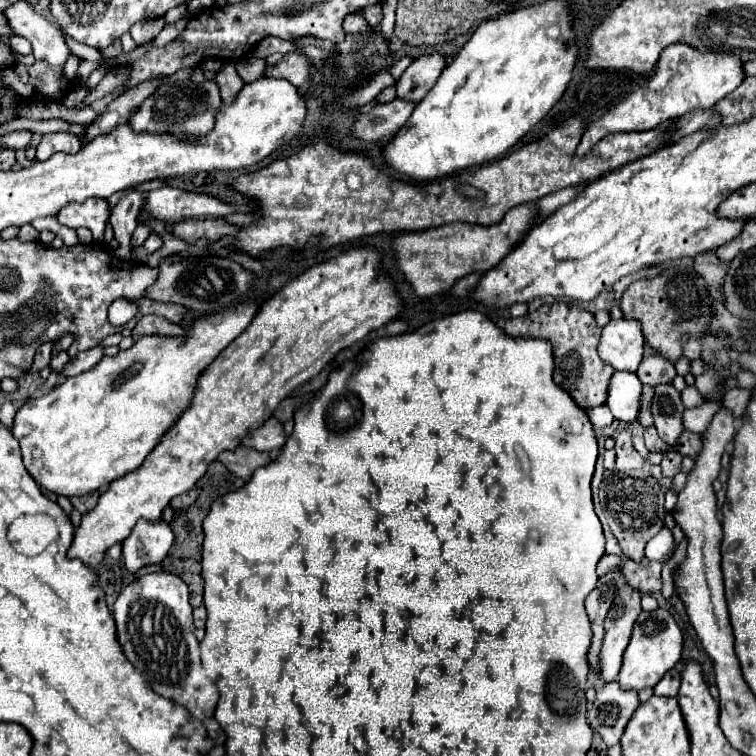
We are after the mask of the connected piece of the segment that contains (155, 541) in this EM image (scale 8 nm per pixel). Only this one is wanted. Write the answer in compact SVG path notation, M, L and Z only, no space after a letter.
M139 520L133 532L121 542L123 564L135 574L139 568L149 564L159 564L173 544L173 530L167 522L147 522Z

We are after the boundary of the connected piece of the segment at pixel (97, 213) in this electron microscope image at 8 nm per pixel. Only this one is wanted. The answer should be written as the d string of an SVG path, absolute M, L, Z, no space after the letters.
M87 198L85 202L71 206L63 206L57 214L57 222L61 222L67 228L79 228L85 226L93 232L95 242L103 242L103 230L109 220L109 206L103 198Z

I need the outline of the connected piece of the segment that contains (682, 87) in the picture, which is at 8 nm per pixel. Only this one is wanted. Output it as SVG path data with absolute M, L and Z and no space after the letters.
M671 44L667 46L667 50L663 50L655 68L655 76L585 130L577 146L577 154L583 156L593 144L597 144L603 136L611 132L653 130L659 124L665 124L667 120L683 116L695 108L711 108L729 92L733 92L743 82L743 78L743 62L735 54L699 52L687 44Z

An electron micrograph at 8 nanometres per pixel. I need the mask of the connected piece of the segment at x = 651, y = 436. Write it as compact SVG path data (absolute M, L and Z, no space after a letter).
M655 426L647 428L643 438L645 438L645 446L647 446L647 450L649 450L649 452L665 452L665 450L669 450L669 446L667 446L659 436L657 436Z

